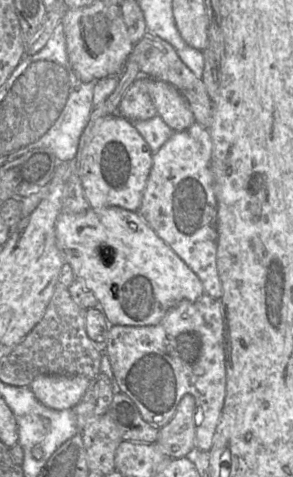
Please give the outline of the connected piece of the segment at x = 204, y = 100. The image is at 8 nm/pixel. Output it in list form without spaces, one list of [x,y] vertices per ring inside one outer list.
[[[146,32],[142,39],[134,44],[128,60],[133,60],[138,64],[141,75],[167,82],[176,87],[189,104],[195,122],[209,129],[212,124],[212,101],[206,87],[203,81],[196,77],[180,59],[170,43],[155,34]]]

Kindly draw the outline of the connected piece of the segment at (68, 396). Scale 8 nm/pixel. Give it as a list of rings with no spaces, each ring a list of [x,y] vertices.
[[[38,375],[29,387],[37,400],[54,410],[73,408],[84,395],[90,379],[83,375]]]

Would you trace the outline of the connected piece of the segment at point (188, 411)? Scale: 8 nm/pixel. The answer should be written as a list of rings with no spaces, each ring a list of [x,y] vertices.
[[[186,394],[180,400],[173,418],[159,428],[157,443],[167,457],[185,457],[195,447],[195,412],[195,399]]]

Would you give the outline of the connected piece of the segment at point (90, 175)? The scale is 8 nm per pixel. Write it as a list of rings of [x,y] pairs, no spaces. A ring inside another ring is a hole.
[[[109,115],[80,154],[78,175],[85,197],[92,208],[117,206],[138,211],[152,167],[152,151],[134,127],[120,115]]]

